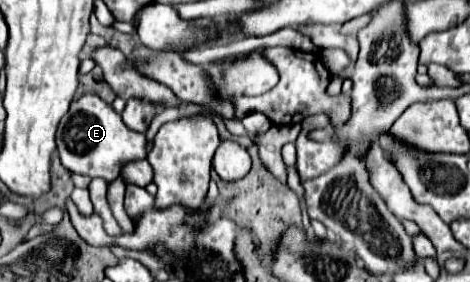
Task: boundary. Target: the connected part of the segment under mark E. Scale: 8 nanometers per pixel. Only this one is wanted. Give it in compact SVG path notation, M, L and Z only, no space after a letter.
M83 94L79 100L71 102L69 112L61 118L57 128L57 150L61 164L67 170L89 178L103 178L105 182L115 180L123 164L147 158L145 134L129 130L121 116L115 114L115 110L97 94Z

